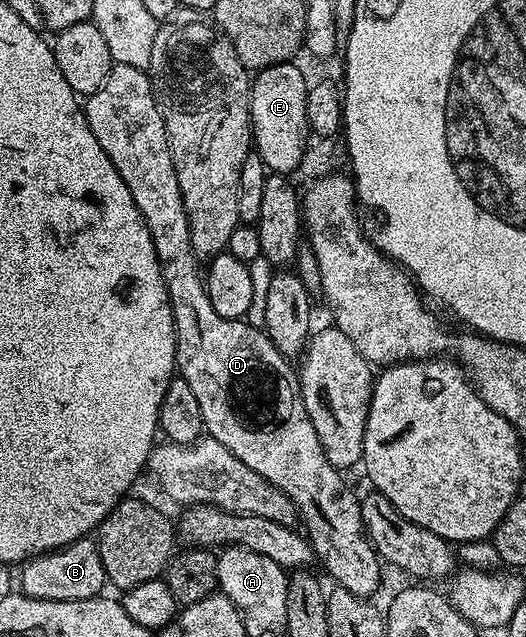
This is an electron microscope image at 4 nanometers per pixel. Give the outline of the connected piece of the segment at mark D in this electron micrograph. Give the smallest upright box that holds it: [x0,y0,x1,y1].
[84,63,384,598]

